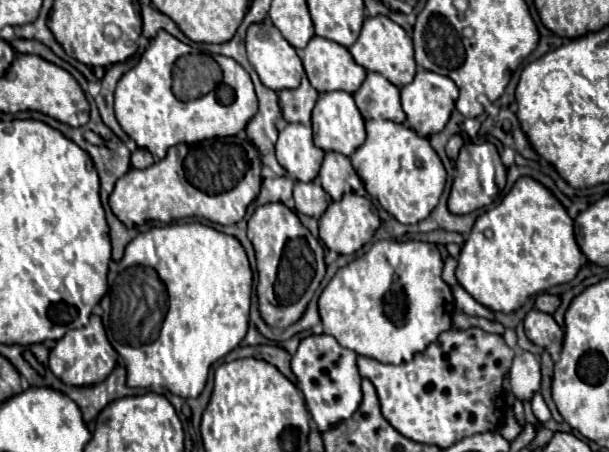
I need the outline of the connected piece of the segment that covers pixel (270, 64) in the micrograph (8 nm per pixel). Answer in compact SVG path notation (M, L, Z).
M268 19L248 27L246 51L248 51L248 59L250 59L252 67L256 69L260 81L264 83L264 87L274 89L274 91L282 91L282 89L296 89L300 85L300 79L304 75L302 61L296 55L296 49L280 35L280 31Z

